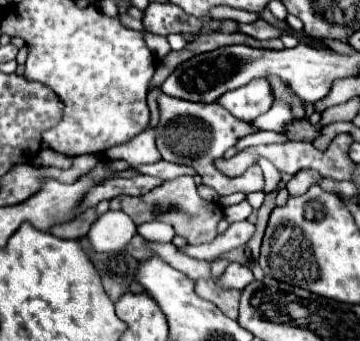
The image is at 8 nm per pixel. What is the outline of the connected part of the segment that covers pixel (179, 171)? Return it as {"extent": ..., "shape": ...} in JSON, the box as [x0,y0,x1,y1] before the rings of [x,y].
{"extent":[136,161,194,181],"shape":[[[156,161],[152,165],[140,165],[140,167],[136,167],[136,171],[142,173],[142,175],[164,177],[166,181],[176,179],[180,175],[194,175],[192,169],[188,169],[186,165],[172,165],[172,163],[166,163],[166,161]]]}

